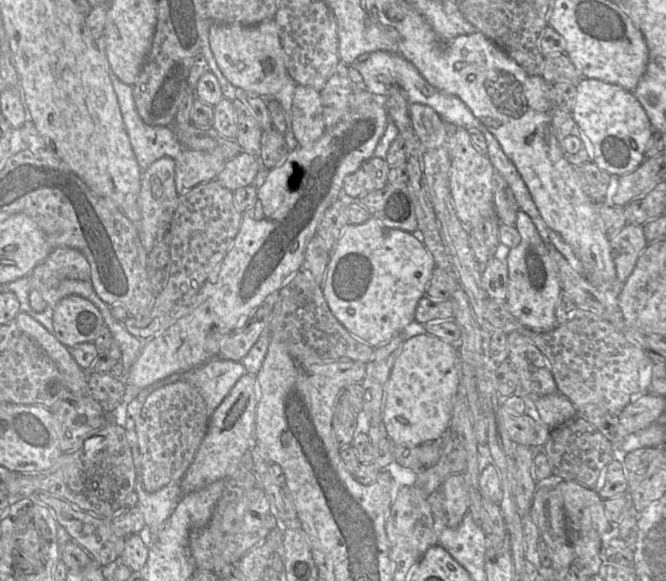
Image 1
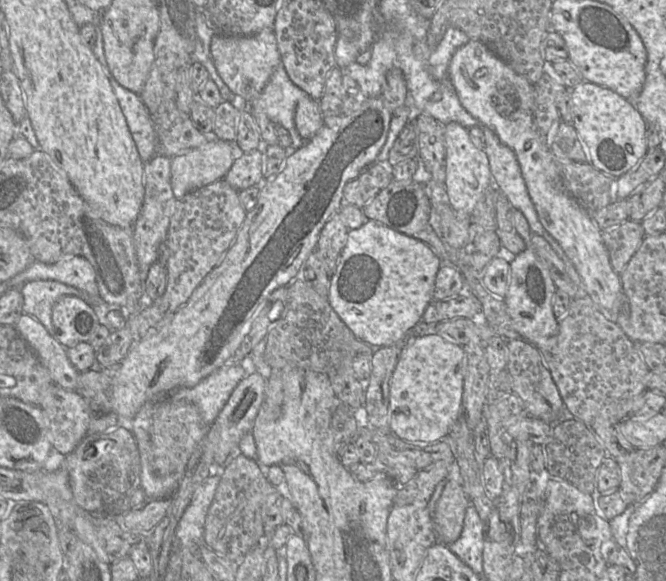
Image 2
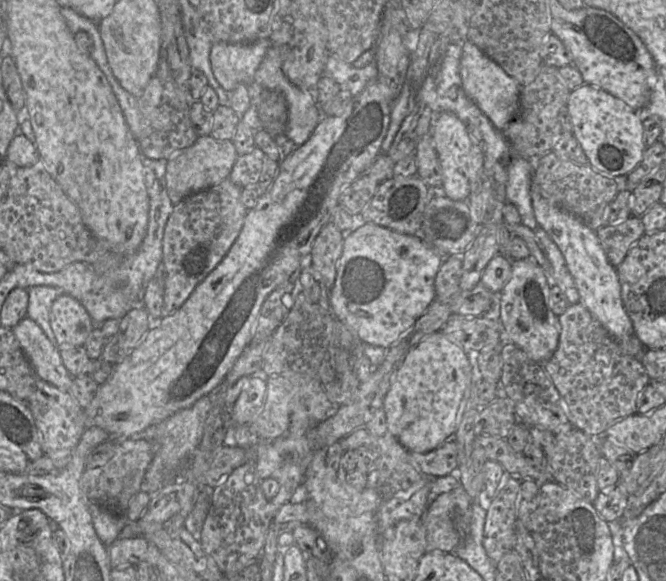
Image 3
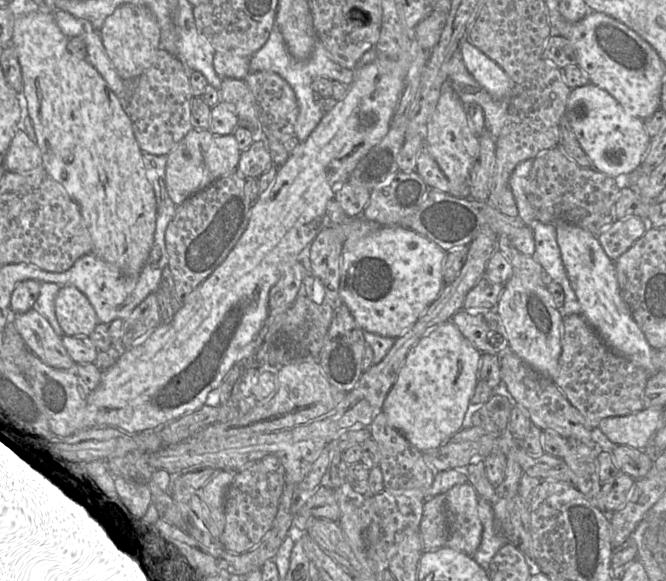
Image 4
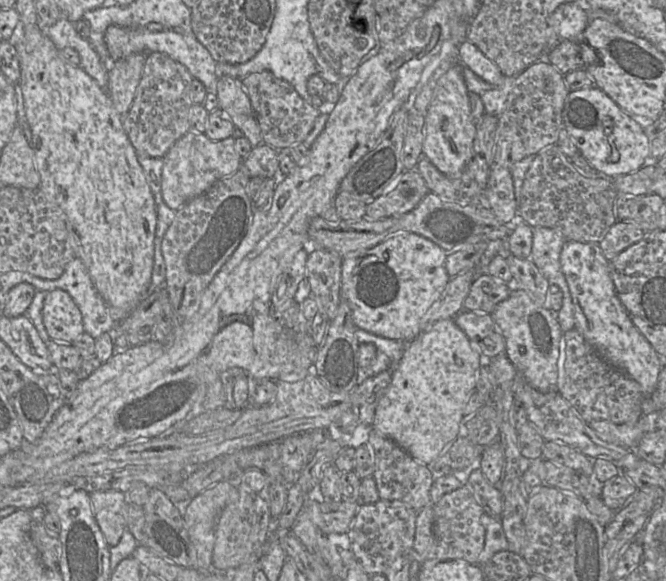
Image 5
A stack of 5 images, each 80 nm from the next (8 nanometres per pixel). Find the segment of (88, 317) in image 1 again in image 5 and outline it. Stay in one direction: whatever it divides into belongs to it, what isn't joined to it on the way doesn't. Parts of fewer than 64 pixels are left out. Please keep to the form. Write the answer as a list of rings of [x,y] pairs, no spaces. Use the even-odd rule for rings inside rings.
[[[61,289],[47,293],[42,319],[49,338],[60,343],[73,343],[84,332],[78,306],[72,297]]]

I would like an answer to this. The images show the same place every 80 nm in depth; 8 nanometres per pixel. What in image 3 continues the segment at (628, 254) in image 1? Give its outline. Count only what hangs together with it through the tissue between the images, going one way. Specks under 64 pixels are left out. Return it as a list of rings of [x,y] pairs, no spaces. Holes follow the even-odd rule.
[[[631,216],[616,225],[606,225],[596,233],[608,261],[616,268],[632,246],[645,234],[645,229],[642,217]]]

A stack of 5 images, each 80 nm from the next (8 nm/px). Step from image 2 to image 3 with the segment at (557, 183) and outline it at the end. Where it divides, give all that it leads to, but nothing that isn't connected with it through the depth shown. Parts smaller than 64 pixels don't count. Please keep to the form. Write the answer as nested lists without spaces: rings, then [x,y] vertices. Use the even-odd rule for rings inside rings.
[[[465,41],[462,45],[460,76],[468,97],[490,119],[493,125],[503,132],[518,113],[520,84],[509,76],[494,60],[469,41]],[[538,191],[531,192],[531,200],[538,227],[550,236],[565,259],[580,296],[579,302],[621,344],[625,352],[640,358],[645,347],[634,334],[632,322],[622,301],[616,268],[608,261],[597,233],[574,215],[551,205]]]

